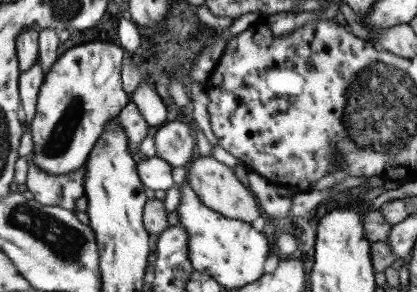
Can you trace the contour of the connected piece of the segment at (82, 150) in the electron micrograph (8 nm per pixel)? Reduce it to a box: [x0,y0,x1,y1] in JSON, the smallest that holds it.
[31,41,131,176]

